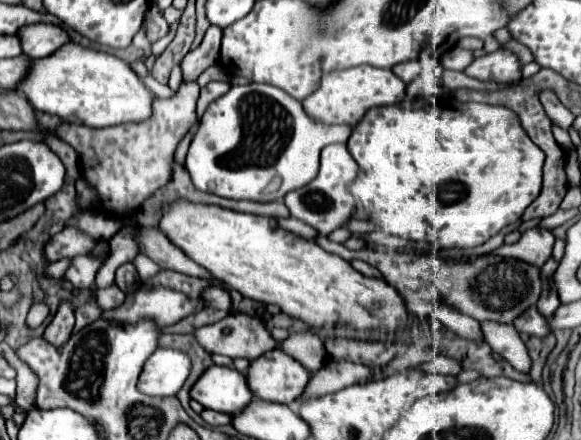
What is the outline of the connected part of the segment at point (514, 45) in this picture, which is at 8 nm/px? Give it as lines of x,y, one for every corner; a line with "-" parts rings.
509,40
509,42
503,44
501,48
511,48
513,52
517,52
521,64
529,64
529,62
533,62
533,54
529,52
529,48
525,48
523,44
519,44
519,42
515,42
515,40

